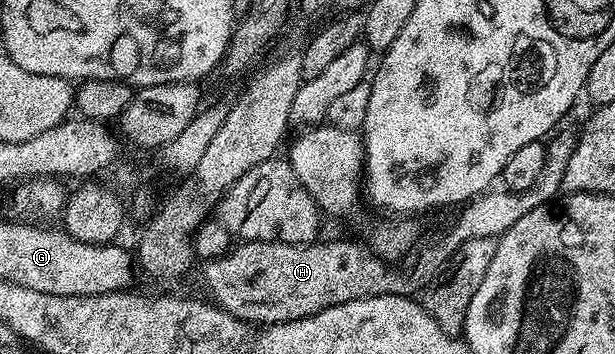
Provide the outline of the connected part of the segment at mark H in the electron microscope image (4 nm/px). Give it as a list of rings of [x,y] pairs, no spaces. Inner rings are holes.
[[[560,128],[546,142],[545,167],[541,167],[541,175],[537,177],[537,183],[520,193],[502,191],[488,191],[480,193],[471,201],[466,202],[458,210],[459,218],[448,227],[444,233],[436,237],[422,238],[421,243],[414,246],[413,251],[408,252],[402,258],[401,263],[392,263],[371,252],[366,244],[358,245],[355,241],[323,241],[316,240],[309,245],[294,245],[293,243],[281,243],[280,241],[244,241],[236,244],[234,248],[223,256],[212,261],[202,262],[203,285],[208,289],[210,300],[227,313],[232,313],[244,323],[250,323],[255,327],[276,325],[282,321],[301,319],[305,315],[317,315],[317,311],[325,311],[325,307],[337,307],[337,303],[349,303],[353,299],[369,299],[377,295],[401,295],[411,297],[415,292],[426,290],[442,274],[447,267],[447,261],[461,247],[461,243],[467,243],[469,239],[483,239],[485,237],[502,237],[521,215],[529,215],[537,207],[548,204],[560,196],[563,189],[565,167],[569,165],[569,155],[573,153],[576,130]]]

